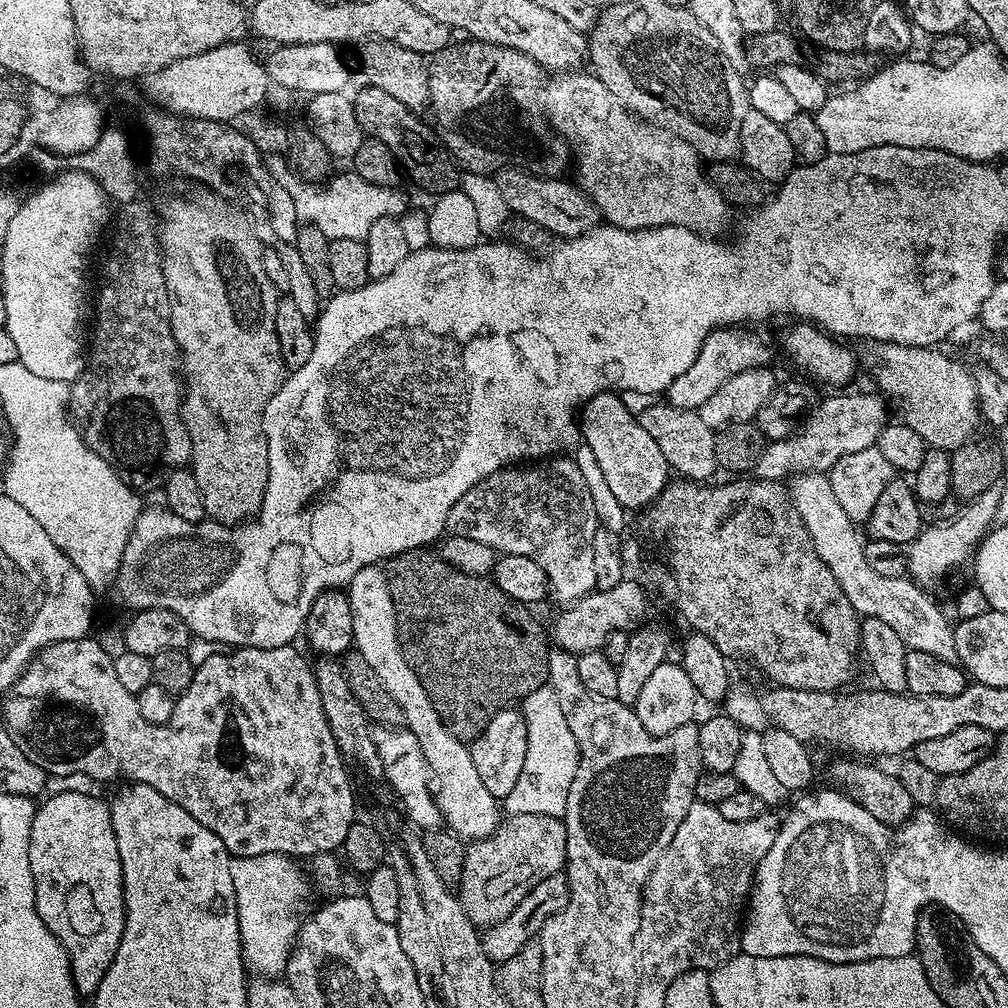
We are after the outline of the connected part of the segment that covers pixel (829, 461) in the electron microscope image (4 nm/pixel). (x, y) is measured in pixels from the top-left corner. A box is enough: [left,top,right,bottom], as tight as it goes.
[755,392,889,482]

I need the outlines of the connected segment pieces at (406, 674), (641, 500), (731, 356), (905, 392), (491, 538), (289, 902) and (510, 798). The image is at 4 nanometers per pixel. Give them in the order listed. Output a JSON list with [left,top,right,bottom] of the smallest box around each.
[[346,566,502,842],[578,392,670,510],[666,326,772,411],[872,343,982,453],[446,454,598,606],[232,852,308,978],[502,686,580,817]]

